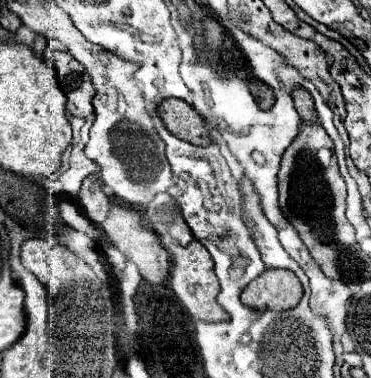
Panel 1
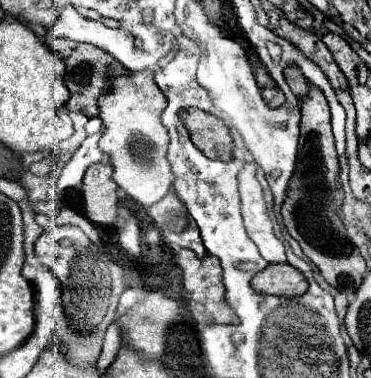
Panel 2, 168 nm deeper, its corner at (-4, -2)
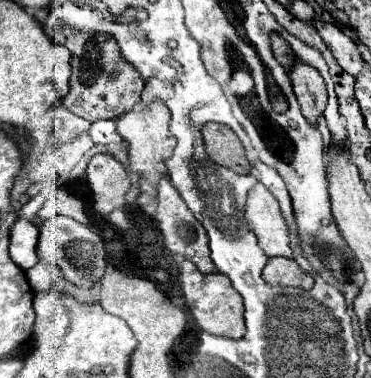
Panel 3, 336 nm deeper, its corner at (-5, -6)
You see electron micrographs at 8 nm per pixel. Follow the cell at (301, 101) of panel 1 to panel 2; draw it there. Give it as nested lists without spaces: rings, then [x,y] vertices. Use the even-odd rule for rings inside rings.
[[[289,66],[289,68],[285,70],[285,78],[287,78],[287,84],[289,84],[291,92],[297,94],[299,100],[303,100],[303,98],[309,94],[309,82],[303,78],[303,74],[301,74],[299,68]]]

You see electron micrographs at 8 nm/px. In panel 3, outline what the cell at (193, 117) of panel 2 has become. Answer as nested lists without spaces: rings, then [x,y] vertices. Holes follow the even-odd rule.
[[[206,124],[202,130],[204,142],[206,142],[206,154],[218,162],[220,166],[226,166],[238,174],[250,172],[250,162],[244,156],[244,146],[240,146],[240,138],[222,124]]]

